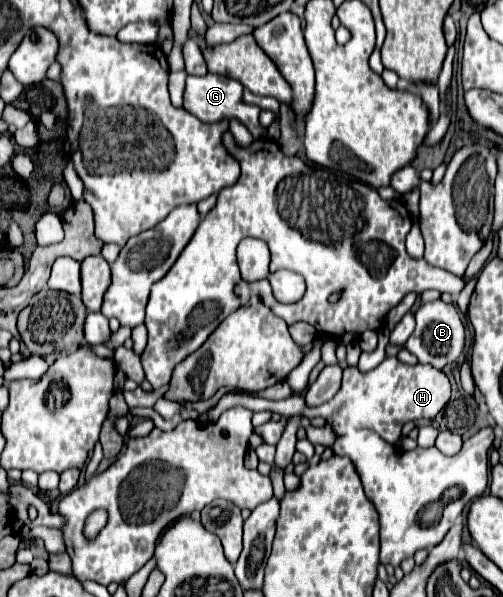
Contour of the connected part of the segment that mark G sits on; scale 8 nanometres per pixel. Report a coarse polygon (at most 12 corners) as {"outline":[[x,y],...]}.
{"outline":[[187,76],[183,108],[201,122],[237,118],[265,136],[261,110],[229,76]]}

